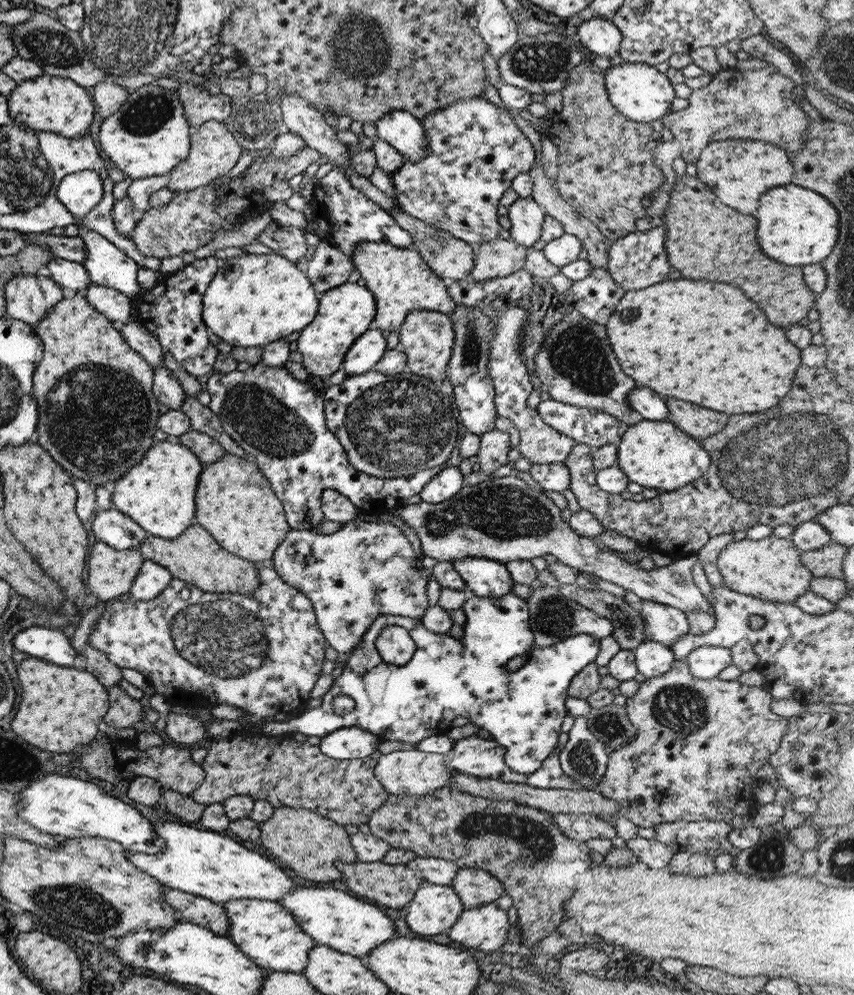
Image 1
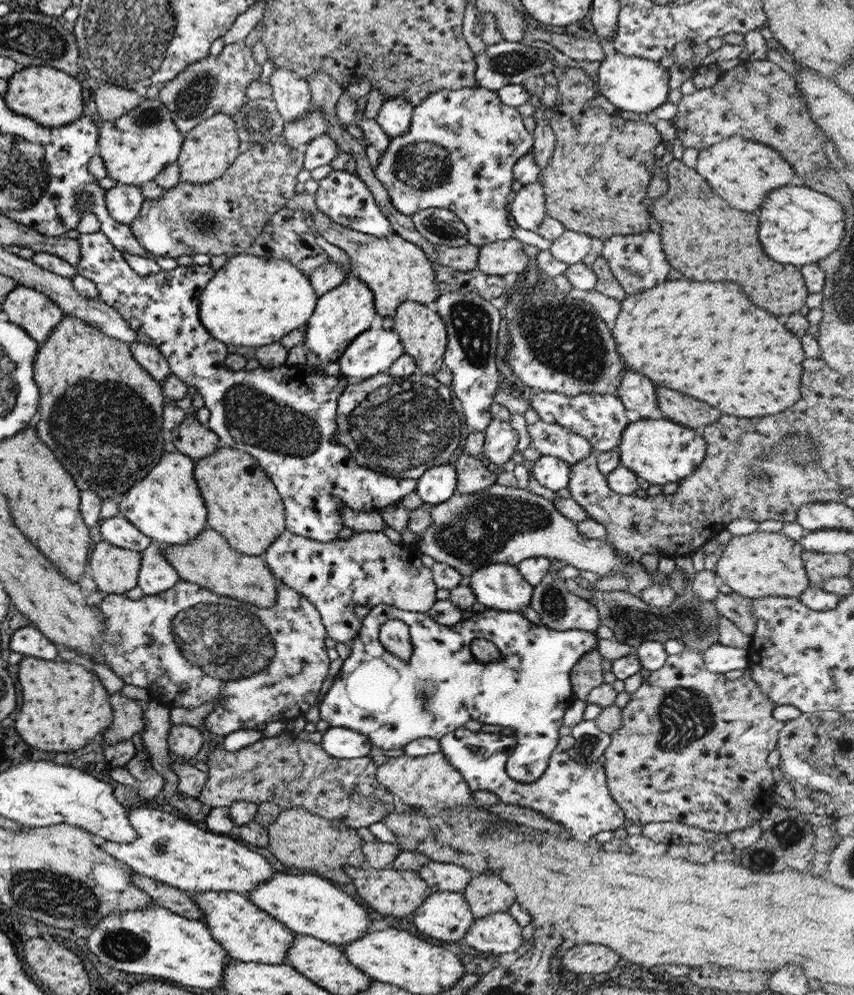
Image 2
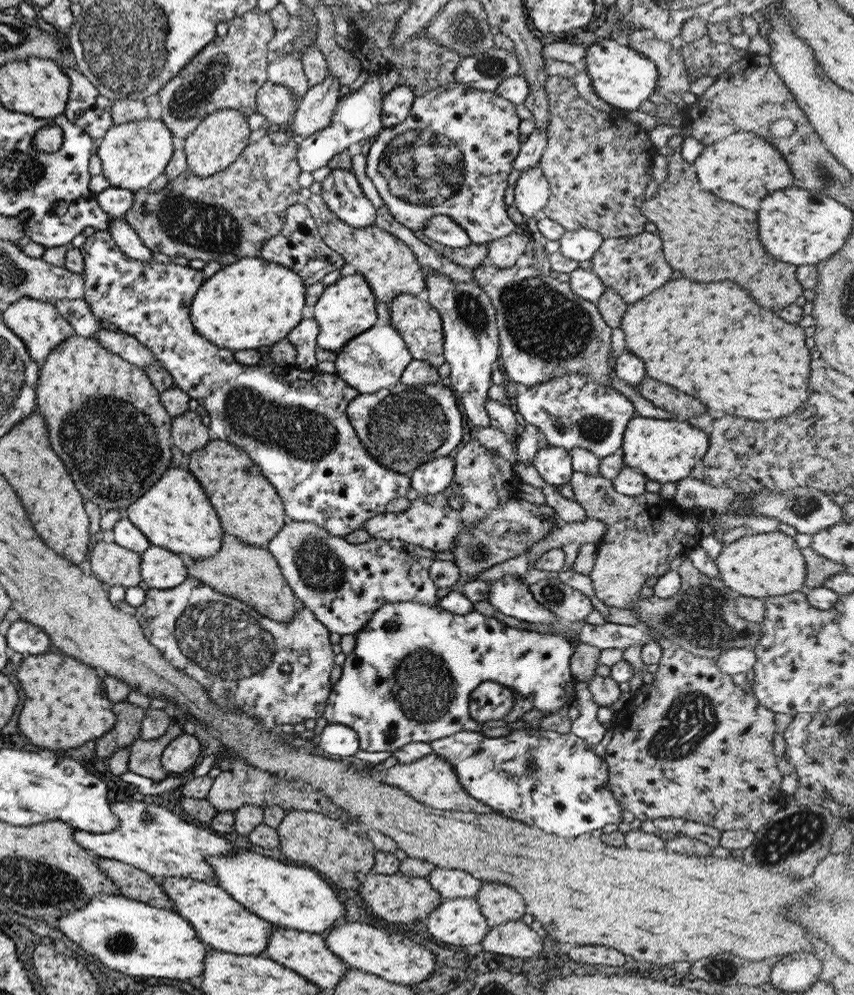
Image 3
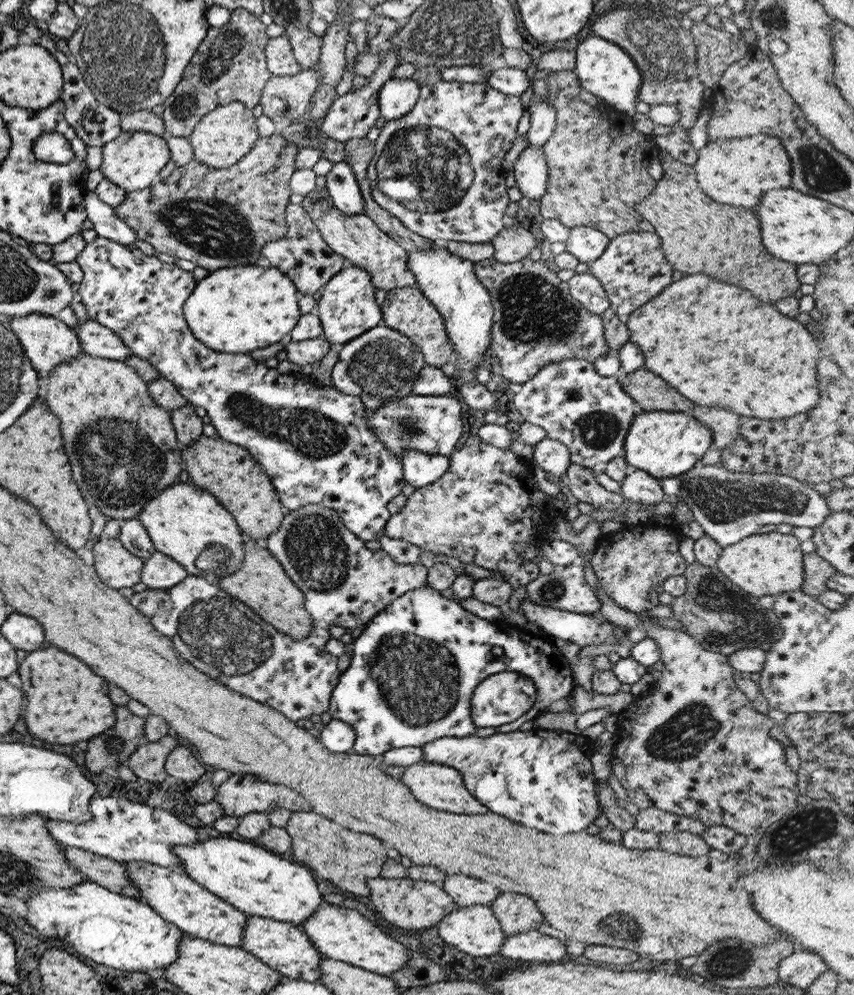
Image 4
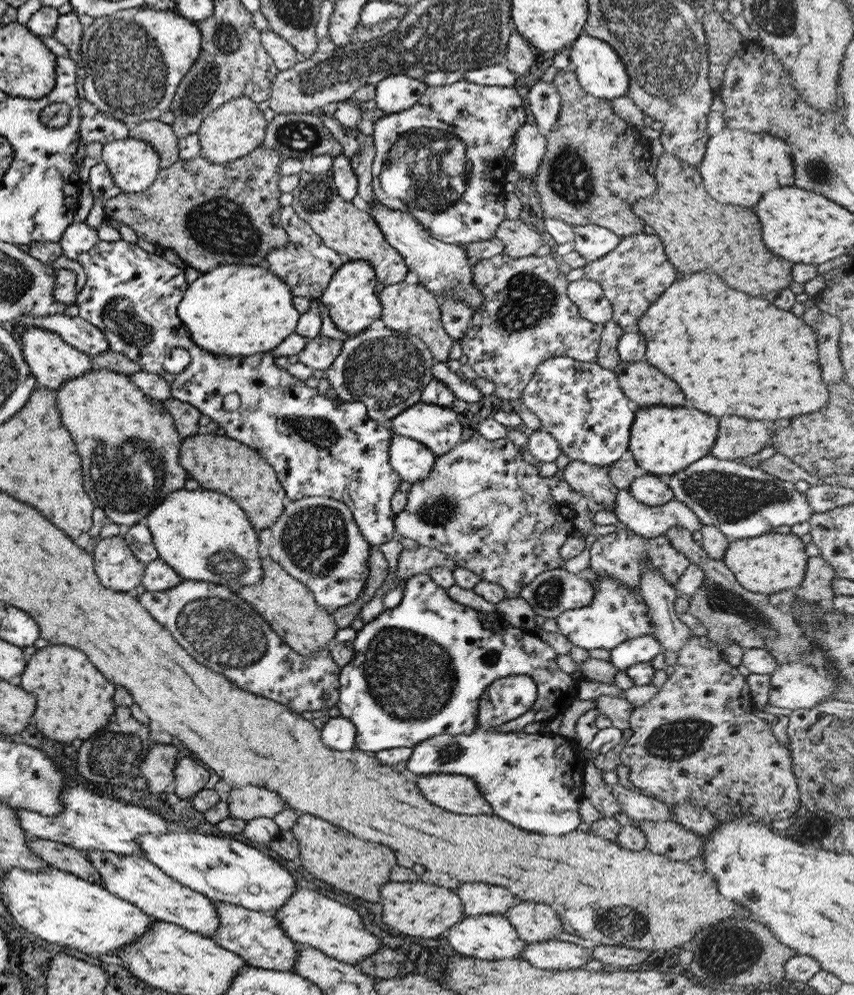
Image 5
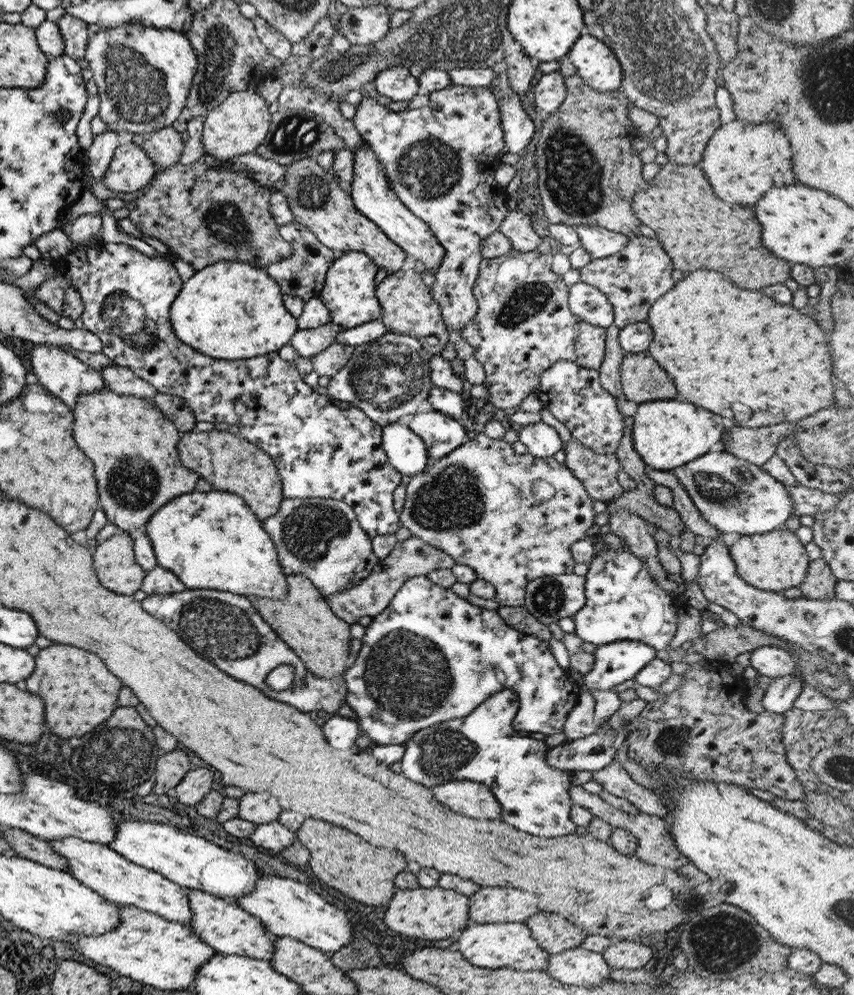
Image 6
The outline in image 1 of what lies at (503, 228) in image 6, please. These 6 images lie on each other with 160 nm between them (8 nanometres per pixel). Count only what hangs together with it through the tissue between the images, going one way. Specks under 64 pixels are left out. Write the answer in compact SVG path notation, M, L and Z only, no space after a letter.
M496 239L479 244L473 251L474 265L466 279L471 282L487 282L521 270L527 249L511 239Z

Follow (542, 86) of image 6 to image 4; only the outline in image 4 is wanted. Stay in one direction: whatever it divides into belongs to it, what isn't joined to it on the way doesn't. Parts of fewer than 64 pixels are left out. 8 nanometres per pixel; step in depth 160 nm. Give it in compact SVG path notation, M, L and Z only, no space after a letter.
M546 96L538 101L531 101L527 111L530 116L527 131L527 145L541 147L553 134L555 120L554 108L547 102Z

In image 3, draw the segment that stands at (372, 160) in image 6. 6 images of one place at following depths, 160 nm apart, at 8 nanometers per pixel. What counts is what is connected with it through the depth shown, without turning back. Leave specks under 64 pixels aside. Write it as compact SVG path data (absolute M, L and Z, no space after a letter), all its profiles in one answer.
M431 271L424 280L426 301L438 312L441 319L442 354L444 362L450 366L448 386L457 396L463 414L473 426L491 426L484 402L491 384L491 364L498 358L499 352L495 309L489 297L477 285L453 282L447 276L437 274L437 271Z

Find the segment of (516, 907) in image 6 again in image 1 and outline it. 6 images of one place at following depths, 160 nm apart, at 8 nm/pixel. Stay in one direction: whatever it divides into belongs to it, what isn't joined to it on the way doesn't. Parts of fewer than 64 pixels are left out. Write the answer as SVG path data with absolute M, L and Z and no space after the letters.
M415 857L405 866L411 870L421 873L422 880L429 884L439 886L451 886L452 880L458 871L458 866L451 860L445 860L435 857Z

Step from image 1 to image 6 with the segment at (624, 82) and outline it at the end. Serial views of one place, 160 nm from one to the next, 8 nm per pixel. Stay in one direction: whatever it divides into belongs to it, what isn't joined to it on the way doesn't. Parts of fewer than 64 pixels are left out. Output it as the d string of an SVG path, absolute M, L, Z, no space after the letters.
M583 32L566 55L575 67L576 75L593 90L604 93L620 88L619 61L598 38Z

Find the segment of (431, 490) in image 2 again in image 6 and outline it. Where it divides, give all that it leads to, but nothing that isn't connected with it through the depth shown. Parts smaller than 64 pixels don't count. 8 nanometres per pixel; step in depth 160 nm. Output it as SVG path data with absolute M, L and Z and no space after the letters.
M397 421L381 427L380 439L388 463L401 474L413 476L430 462L424 442Z

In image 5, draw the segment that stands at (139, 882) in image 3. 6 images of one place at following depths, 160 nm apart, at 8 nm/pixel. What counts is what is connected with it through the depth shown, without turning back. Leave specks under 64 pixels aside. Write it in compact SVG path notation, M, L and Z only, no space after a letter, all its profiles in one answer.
M32 837L26 840L26 845L35 856L42 858L49 867L73 873L90 883L101 884L97 871L94 870L93 865L87 860L83 852L51 840Z

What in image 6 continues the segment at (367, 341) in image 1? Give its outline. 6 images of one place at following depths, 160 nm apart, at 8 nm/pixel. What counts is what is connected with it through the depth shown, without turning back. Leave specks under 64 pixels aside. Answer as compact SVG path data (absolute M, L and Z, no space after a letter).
M385 332L378 339L353 347L351 357L330 376L325 394L362 410L375 424L385 426L401 416L415 414L419 402L427 398L432 387L430 358L416 338Z

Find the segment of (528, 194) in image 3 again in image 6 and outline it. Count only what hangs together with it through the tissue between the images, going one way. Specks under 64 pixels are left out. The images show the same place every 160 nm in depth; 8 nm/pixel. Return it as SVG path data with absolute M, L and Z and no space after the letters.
M505 71L498 72L496 77L490 84L491 92L498 98L498 106L500 106L500 123L502 128L502 137L505 145L505 152L509 154L520 154L529 144L533 132L535 132L535 126L531 123L531 120L527 117L525 110L521 107L521 101L519 100L520 95L515 94L509 86L509 81Z

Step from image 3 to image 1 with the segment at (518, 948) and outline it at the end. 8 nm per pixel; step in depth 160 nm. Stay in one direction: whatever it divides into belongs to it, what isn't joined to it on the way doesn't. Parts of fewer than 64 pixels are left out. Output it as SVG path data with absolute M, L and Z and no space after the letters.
M488 902L473 908L464 908L455 924L449 929L448 937L451 941L459 942L459 944L469 946L469 948L475 948L485 953L493 952L493 950L500 950L501 946L505 944L509 926L507 913L499 909L495 902Z

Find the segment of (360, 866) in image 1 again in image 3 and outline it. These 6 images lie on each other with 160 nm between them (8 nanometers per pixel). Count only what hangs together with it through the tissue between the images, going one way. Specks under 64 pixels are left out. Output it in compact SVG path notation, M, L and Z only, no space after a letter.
M369 872L367 874L357 873L356 877L360 884L358 892L361 894L361 898L371 908L373 914L377 914L379 918L383 918L387 922L409 924L420 918L427 918L442 901L437 891L431 888L427 878L421 876L405 876L398 872L374 875Z

